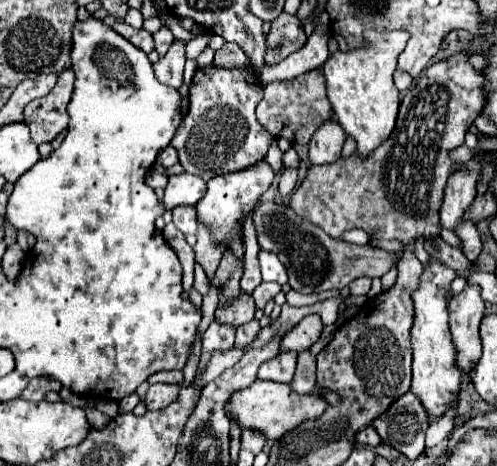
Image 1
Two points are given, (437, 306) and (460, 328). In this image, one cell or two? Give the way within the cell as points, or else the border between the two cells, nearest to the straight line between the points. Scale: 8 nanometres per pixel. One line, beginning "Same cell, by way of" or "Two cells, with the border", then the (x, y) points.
Two cells, with the border (454, 295), (450, 299), (450, 302), (448, 303), (450, 331), (453, 337), (453, 342), (457, 347), (456, 365), (459, 367), (459, 370), (463, 374)

